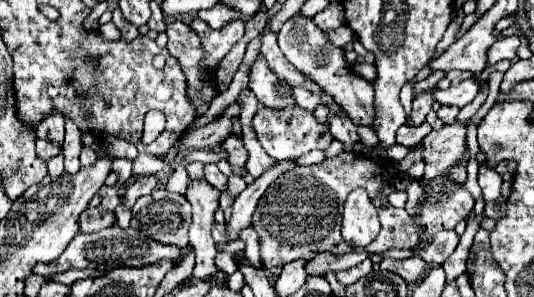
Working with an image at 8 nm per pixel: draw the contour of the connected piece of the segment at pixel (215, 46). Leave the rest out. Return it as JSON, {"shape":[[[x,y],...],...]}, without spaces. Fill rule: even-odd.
{"shape":[[[195,19],[191,21],[191,27],[201,35],[201,45],[205,47],[205,53],[209,59],[209,65],[217,67],[217,63],[229,53],[229,49],[245,35],[245,21],[233,19],[221,29],[211,29],[205,21]]]}

